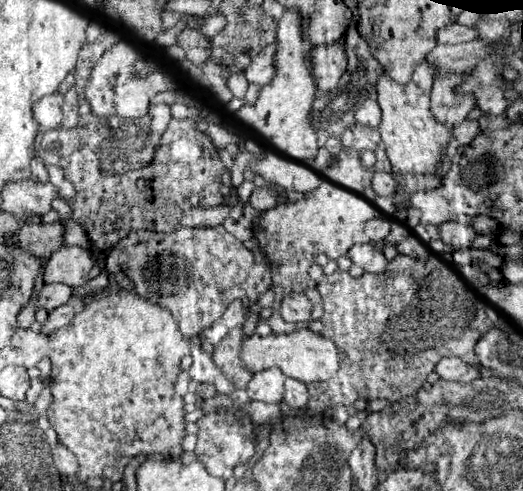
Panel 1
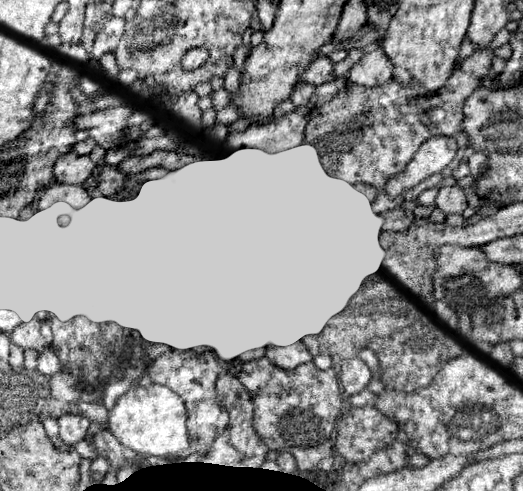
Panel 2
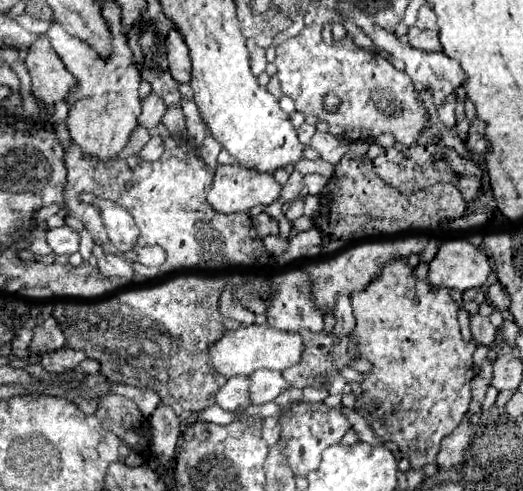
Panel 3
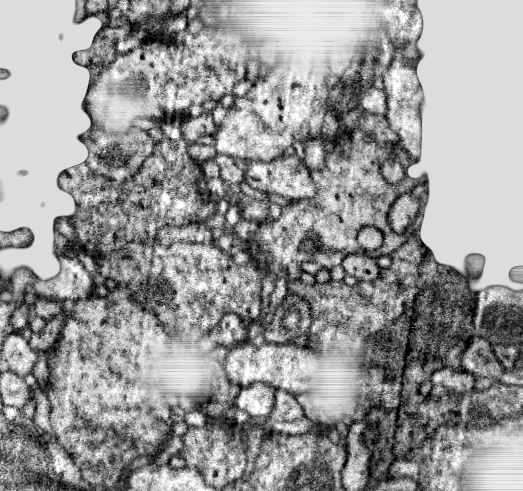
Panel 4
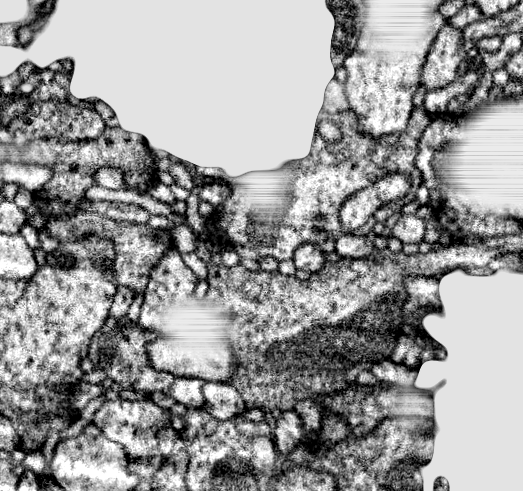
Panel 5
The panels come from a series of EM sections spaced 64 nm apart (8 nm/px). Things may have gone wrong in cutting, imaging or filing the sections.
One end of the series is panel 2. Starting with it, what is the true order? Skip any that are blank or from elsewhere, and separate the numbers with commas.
2, 5, 3, 4, 1

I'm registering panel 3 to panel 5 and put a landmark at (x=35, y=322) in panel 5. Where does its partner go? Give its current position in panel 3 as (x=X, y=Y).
(x=427, y=333)

